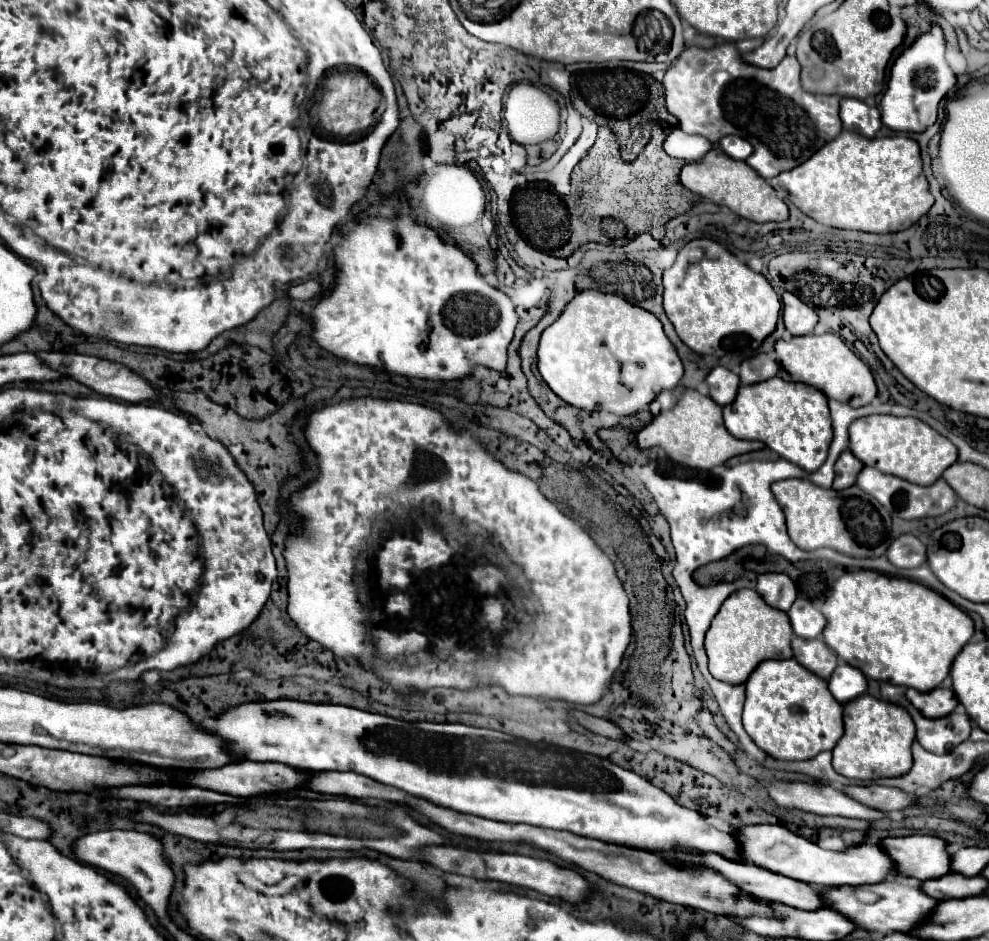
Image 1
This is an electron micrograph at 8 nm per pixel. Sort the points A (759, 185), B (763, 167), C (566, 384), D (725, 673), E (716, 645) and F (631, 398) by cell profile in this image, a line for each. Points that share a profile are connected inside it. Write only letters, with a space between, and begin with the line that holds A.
A
B
C F
D E

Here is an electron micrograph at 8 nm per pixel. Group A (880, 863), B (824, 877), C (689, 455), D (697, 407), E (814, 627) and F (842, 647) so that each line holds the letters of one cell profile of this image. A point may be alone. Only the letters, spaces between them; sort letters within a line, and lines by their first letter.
A B
C D
E
F

